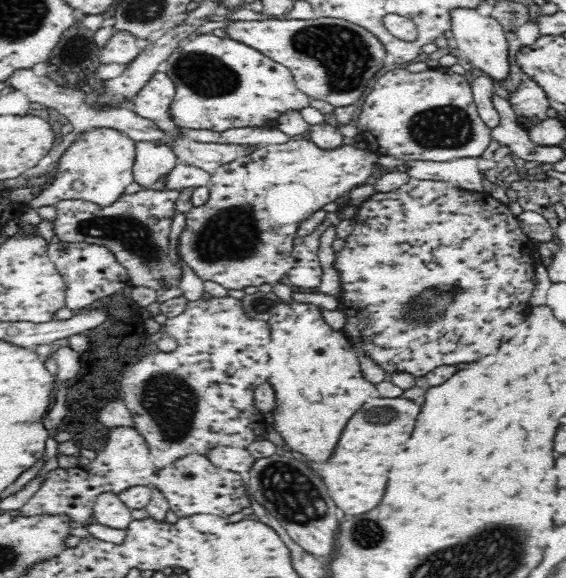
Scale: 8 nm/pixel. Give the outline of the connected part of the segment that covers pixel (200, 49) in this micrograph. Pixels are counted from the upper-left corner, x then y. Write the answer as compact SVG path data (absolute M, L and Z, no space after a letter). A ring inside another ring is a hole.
M212 33L194 35L183 42L179 49L158 66L159 71L169 75L175 83L175 98L171 102L169 115L180 128L205 128L224 132L229 128L244 126L270 126L287 111L300 111L311 101L295 84L292 72L282 64L267 58L262 52L232 38L221 38Z

